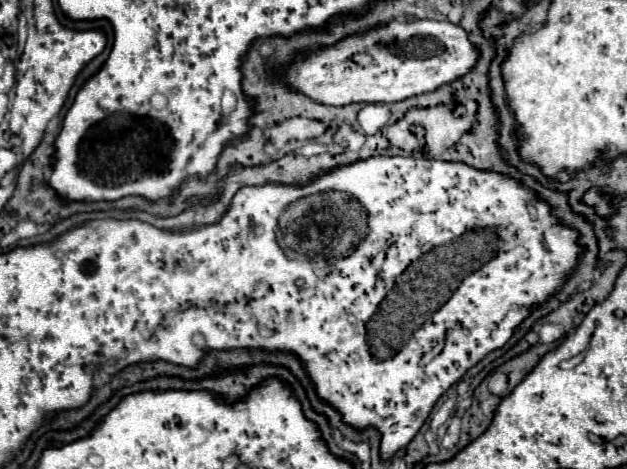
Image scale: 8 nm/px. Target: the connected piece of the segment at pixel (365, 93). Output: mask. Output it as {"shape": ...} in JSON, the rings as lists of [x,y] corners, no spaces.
{"shape":[[[391,21],[389,25],[369,31],[367,35],[357,35],[341,41],[335,47],[317,51],[307,57],[307,61],[297,61],[287,69],[285,81],[307,97],[325,105],[349,105],[349,103],[393,103],[403,101],[421,93],[431,93],[447,83],[465,77],[475,69],[481,53],[469,41],[467,31],[451,21]]]}

